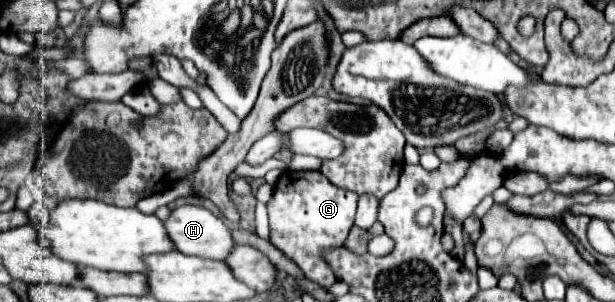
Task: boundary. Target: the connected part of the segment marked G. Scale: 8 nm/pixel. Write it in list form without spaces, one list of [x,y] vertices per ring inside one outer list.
[[[287,171],[279,177],[275,193],[267,203],[271,243],[289,255],[305,273],[305,277],[317,285],[335,283],[335,275],[321,259],[323,249],[339,247],[345,243],[349,229],[355,221],[357,193],[333,185],[319,171]]]

